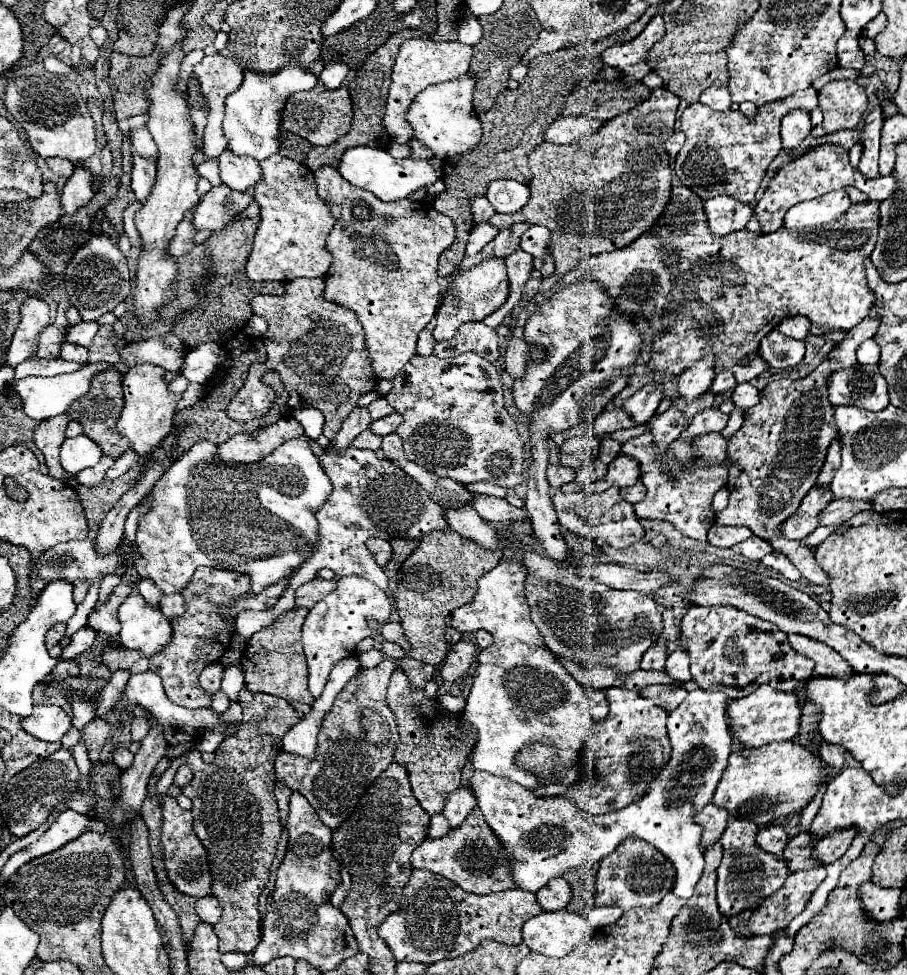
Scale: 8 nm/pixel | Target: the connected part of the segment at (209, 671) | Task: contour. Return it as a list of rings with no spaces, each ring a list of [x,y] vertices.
[[[212,663],[210,667],[206,667],[200,673],[200,687],[204,687],[208,693],[214,693],[220,689],[220,681],[222,681],[222,665],[220,663]]]

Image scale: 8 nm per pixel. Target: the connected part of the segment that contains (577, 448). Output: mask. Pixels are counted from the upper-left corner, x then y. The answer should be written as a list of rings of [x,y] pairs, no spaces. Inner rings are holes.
[[[572,437],[560,445],[560,463],[572,469],[586,467],[598,453],[598,445],[600,441],[594,437]]]

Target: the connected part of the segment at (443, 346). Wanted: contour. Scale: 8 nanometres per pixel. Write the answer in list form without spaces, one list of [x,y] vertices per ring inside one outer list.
[[[468,321],[464,323],[458,333],[452,339],[440,341],[434,347],[434,355],[444,357],[456,357],[460,353],[472,351],[490,363],[498,359],[498,335],[492,327],[484,325],[482,321]]]

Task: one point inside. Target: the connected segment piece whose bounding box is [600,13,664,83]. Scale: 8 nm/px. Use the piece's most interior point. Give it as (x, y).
(628, 58)

